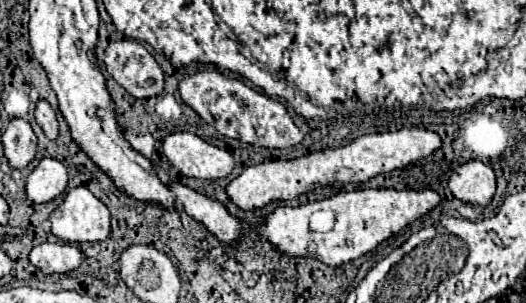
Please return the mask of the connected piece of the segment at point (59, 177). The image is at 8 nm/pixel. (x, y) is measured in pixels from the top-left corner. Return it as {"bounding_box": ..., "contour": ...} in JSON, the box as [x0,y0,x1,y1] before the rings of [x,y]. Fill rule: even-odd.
{"bounding_box":[26,158,68,204],"contour":[[[44,158],[26,178],[26,196],[34,204],[50,202],[66,190],[68,172],[62,162]]]}

